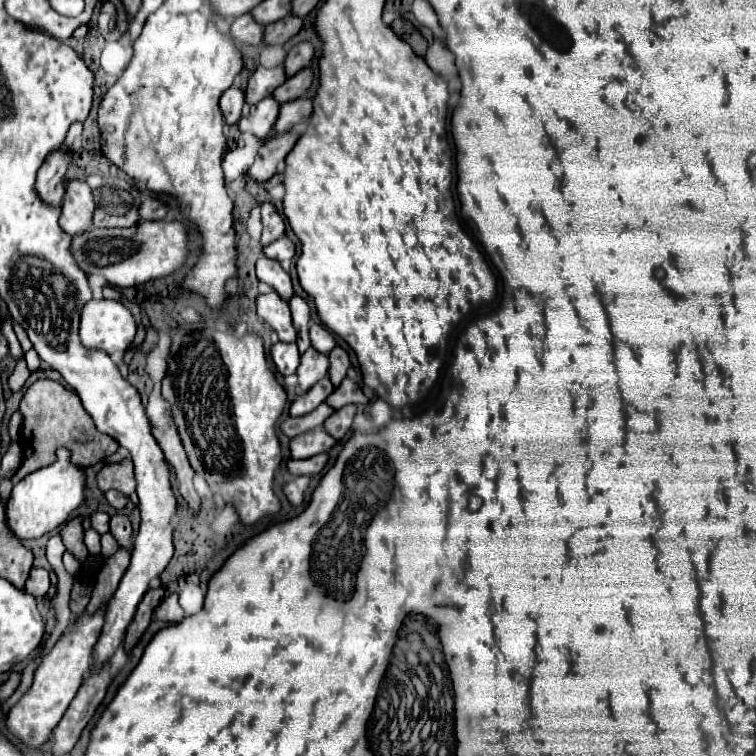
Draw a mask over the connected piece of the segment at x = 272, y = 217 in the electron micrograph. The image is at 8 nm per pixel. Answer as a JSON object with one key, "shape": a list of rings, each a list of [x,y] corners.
{"shape":[[[260,203],[260,211],[262,211],[262,223],[264,223],[264,231],[262,231],[260,241],[262,241],[262,245],[268,245],[270,241],[276,241],[278,237],[284,235],[286,225],[272,203]]]}

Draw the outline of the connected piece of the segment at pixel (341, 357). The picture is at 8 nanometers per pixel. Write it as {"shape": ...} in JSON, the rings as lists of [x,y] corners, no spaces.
{"shape":[[[334,347],[328,357],[330,357],[330,373],[328,373],[328,377],[330,377],[332,385],[338,387],[342,383],[342,379],[346,377],[346,371],[350,367],[350,359],[348,359],[348,353],[342,347]]]}

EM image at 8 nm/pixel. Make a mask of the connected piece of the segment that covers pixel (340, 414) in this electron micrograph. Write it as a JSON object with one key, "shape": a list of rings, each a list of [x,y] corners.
{"shape":[[[346,405],[346,407],[334,411],[334,415],[324,421],[326,433],[330,433],[334,439],[342,439],[350,431],[354,415],[356,415],[356,407],[354,405]]]}

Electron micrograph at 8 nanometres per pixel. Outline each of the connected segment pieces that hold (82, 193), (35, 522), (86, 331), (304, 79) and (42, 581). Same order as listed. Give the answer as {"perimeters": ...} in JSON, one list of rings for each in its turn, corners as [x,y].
{"perimeters":[[[[66,181],[66,197],[62,201],[60,227],[70,235],[90,231],[94,219],[92,189],[84,181]]],[[[58,449],[56,461],[48,467],[42,467],[28,477],[24,477],[12,489],[12,497],[6,507],[6,519],[12,533],[18,535],[20,541],[24,539],[38,539],[56,527],[60,527],[72,511],[76,511],[84,503],[84,489],[86,489],[86,475],[84,469],[72,463],[72,453],[68,449]]],[[[90,301],[82,309],[80,339],[86,347],[102,349],[108,355],[124,353],[136,335],[134,315],[120,301]]],[[[306,67],[306,69],[302,69],[300,73],[296,73],[294,77],[288,77],[288,81],[282,83],[272,95],[278,97],[280,103],[298,99],[298,97],[302,97],[302,95],[310,89],[312,81],[314,81],[314,73],[312,73],[310,67]]],[[[32,569],[30,571],[30,577],[26,581],[26,591],[28,593],[34,593],[36,597],[42,597],[46,595],[50,589],[50,571],[46,569]]]]}

